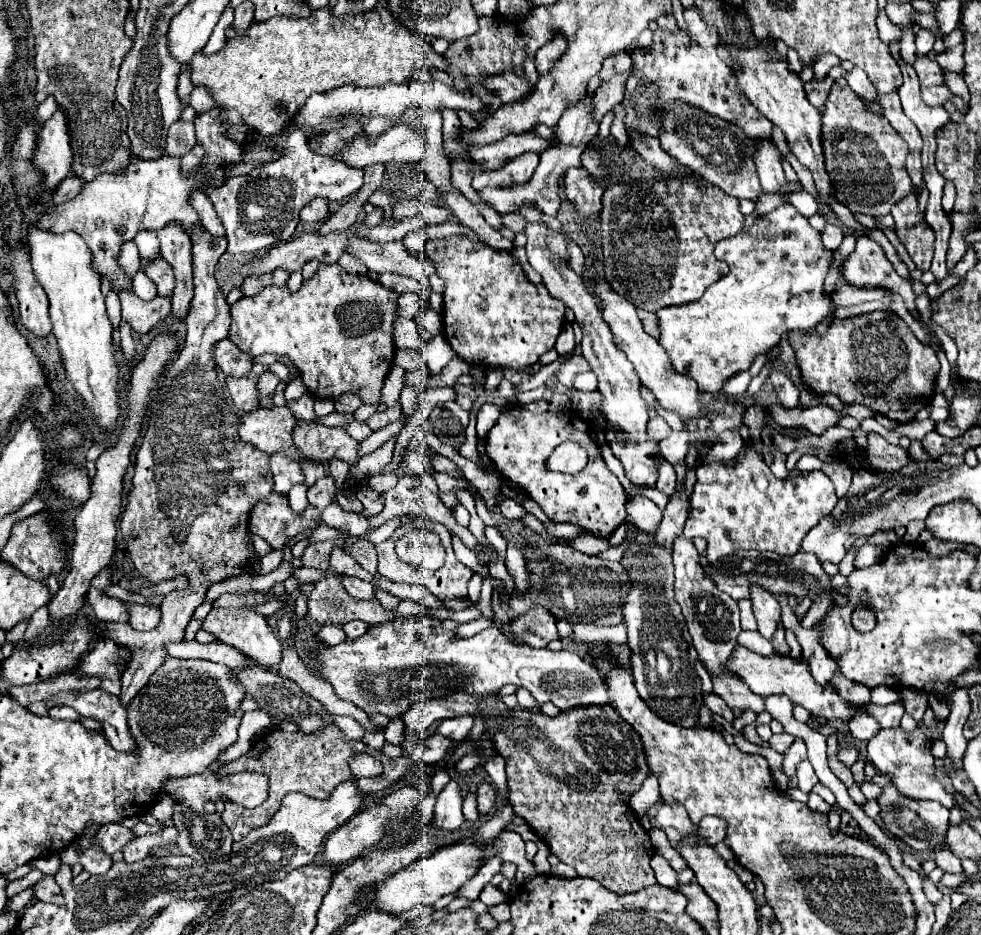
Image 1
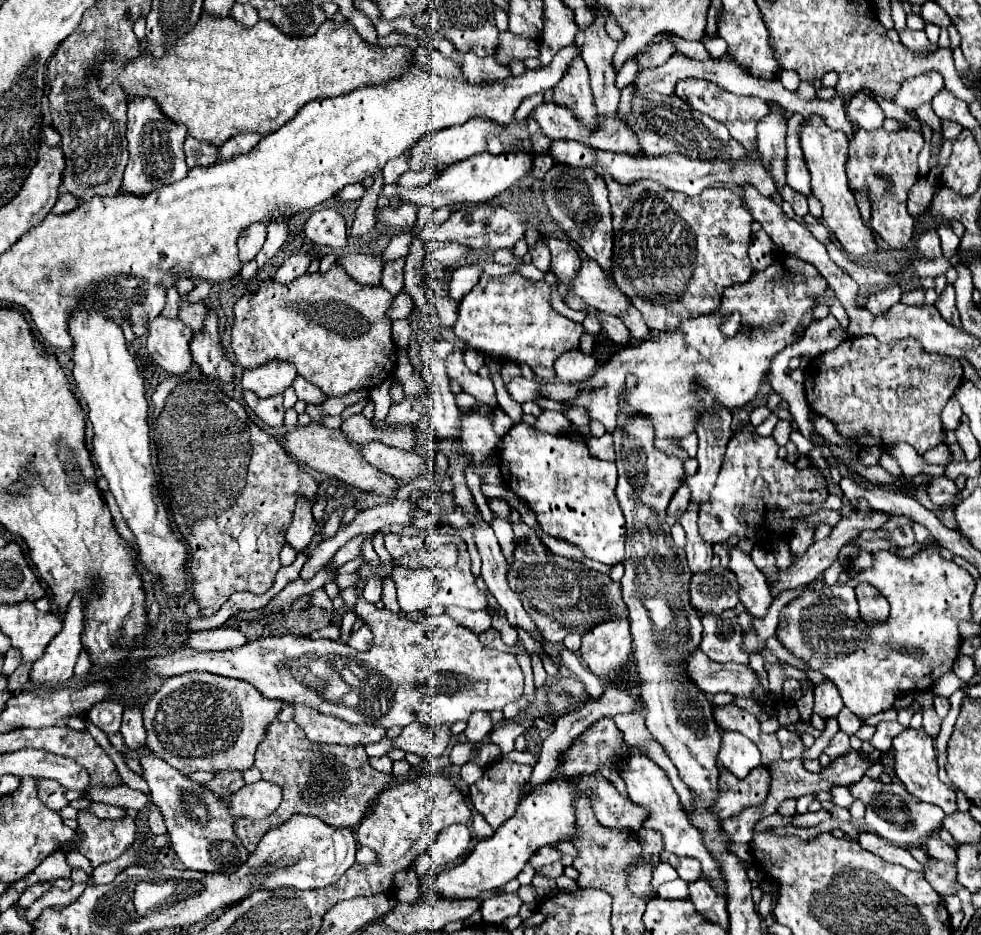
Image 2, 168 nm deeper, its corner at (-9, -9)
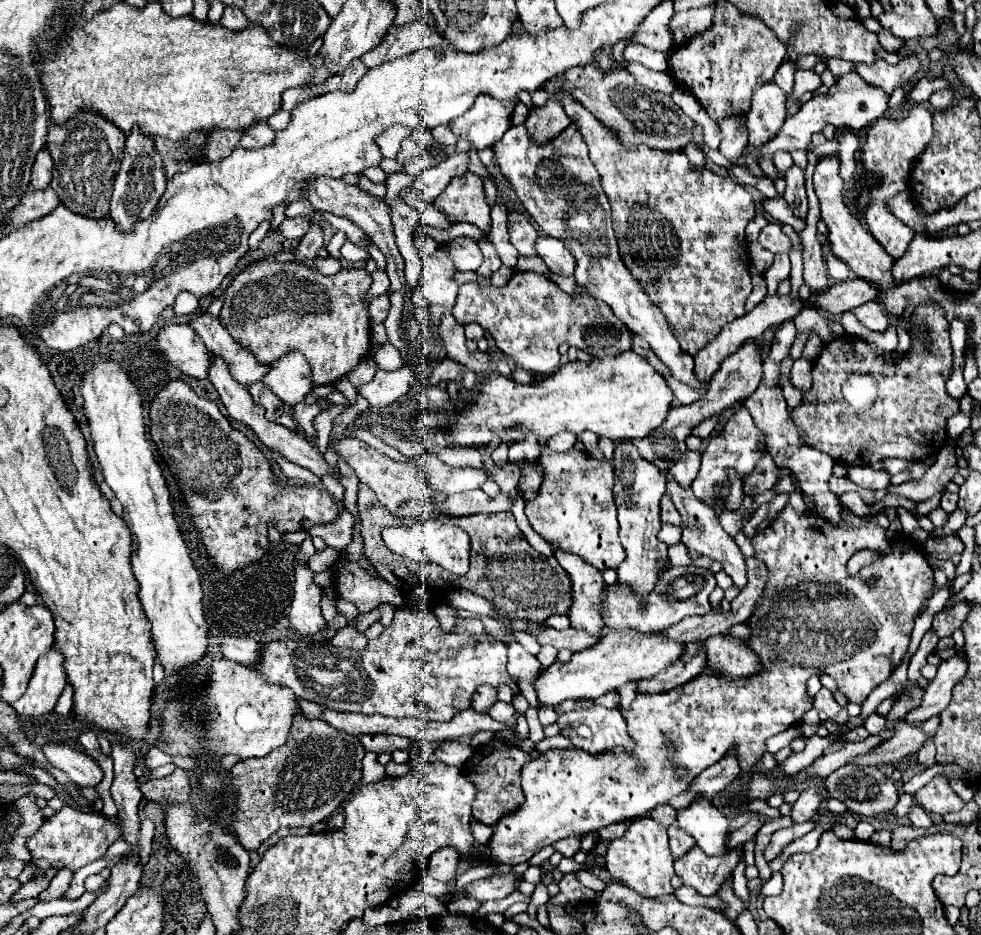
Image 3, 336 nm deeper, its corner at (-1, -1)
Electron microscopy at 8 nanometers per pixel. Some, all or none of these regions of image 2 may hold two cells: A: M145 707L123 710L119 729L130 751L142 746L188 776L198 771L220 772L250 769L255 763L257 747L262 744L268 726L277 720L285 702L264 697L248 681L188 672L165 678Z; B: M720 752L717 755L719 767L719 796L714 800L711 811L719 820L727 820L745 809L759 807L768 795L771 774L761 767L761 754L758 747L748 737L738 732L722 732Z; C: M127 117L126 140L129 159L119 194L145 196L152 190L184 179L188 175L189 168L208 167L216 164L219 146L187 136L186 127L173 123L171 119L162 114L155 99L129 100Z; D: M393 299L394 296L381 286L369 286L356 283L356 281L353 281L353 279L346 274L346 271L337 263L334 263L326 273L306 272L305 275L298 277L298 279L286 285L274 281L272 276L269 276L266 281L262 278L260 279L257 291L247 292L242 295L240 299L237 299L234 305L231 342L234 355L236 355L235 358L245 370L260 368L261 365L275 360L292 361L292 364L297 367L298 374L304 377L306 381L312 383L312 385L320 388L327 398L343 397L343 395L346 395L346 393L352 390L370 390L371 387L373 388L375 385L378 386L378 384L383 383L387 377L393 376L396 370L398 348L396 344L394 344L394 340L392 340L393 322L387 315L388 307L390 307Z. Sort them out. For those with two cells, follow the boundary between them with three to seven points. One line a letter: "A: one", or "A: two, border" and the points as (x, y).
A: two, border (142, 707), (142, 723), (146, 733), (145, 745)
B: two, border (760, 766), (756, 766), (745, 777), (737, 777), (725, 769), (719, 768)
C: two, border (187, 136), (182, 146), (186, 164), (189, 167)
D: one

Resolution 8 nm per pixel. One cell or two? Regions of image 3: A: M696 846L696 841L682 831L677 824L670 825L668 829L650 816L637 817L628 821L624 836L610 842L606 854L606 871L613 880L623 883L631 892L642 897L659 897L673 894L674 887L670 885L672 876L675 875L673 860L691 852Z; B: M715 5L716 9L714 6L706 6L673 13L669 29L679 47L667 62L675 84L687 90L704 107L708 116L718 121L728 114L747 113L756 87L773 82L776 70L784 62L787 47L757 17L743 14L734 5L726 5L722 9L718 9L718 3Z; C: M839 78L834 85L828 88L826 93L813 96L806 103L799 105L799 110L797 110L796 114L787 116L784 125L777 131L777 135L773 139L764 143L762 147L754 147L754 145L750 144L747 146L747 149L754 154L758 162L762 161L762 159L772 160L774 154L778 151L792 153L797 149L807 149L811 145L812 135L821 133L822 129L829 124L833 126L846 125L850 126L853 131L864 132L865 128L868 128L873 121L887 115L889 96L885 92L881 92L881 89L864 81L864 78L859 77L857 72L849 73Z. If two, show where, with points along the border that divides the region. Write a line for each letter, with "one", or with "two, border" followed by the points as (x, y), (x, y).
A: two, border (667, 829), (668, 848), (673, 859)
B: two, border (714, 8), (712, 22), (708, 28), (679, 45)
C: one

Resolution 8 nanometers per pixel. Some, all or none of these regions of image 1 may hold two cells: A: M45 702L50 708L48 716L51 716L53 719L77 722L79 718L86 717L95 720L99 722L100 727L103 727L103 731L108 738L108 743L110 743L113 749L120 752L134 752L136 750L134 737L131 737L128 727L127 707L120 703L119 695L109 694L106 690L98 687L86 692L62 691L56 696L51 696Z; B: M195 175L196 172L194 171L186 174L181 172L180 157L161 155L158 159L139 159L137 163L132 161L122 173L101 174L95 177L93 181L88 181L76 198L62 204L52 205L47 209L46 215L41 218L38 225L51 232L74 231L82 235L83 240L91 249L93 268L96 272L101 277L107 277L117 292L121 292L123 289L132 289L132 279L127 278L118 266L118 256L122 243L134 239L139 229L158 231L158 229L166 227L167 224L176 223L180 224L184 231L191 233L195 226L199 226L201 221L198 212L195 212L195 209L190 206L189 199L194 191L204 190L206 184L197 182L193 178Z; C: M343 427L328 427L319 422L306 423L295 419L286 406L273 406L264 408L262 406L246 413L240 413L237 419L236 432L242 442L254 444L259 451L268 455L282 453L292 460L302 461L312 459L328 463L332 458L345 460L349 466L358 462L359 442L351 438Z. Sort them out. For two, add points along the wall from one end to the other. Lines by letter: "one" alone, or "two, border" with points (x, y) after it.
A: two, border (50, 708), (53, 705), (70, 705), (81, 717)
B: one
C: two, border (296, 419), (291, 431), (292, 442), (297, 450), (306, 458)

